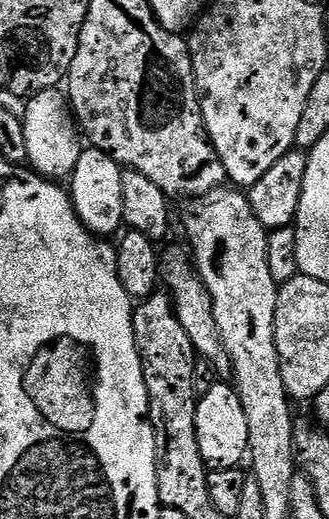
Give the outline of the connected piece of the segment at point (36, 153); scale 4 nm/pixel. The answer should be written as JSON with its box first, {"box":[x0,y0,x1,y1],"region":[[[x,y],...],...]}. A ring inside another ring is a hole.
{"box":[22,88,82,179],"region":[[[60,88],[43,90],[31,95],[26,105],[28,107],[22,110],[22,117],[26,132],[26,152],[31,169],[44,178],[71,179],[74,164],[78,164],[78,156],[82,149],[82,134],[78,129],[76,116],[68,104],[67,93]]]}

